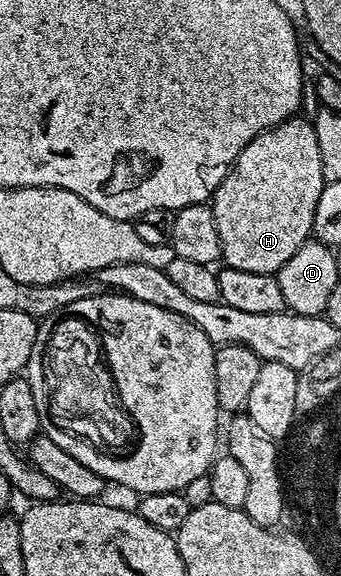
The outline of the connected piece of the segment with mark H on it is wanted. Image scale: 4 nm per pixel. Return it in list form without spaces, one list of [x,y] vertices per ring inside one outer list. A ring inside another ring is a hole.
[[[302,117],[288,119],[264,134],[257,135],[238,155],[224,181],[210,201],[220,238],[223,264],[244,272],[277,274],[285,261],[305,244],[314,228],[316,205],[325,187],[313,124]]]

